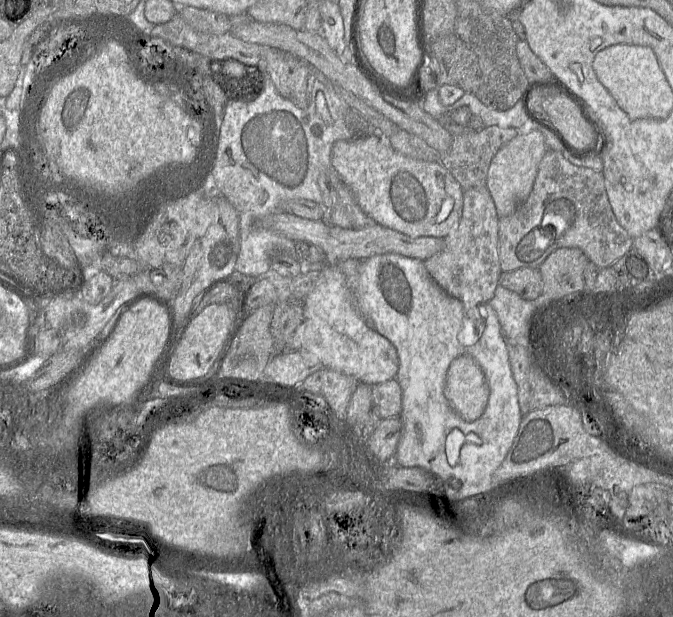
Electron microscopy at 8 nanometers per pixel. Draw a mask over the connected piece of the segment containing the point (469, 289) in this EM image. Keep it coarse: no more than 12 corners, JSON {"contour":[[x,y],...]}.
{"contour":[[486,186],[464,190],[444,249],[424,260],[467,312],[502,273]]}

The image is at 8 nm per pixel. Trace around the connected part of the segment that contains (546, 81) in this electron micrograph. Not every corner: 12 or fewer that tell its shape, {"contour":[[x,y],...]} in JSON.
{"contour":[[526,40],[516,53],[533,86],[563,84],[535,55]]}

